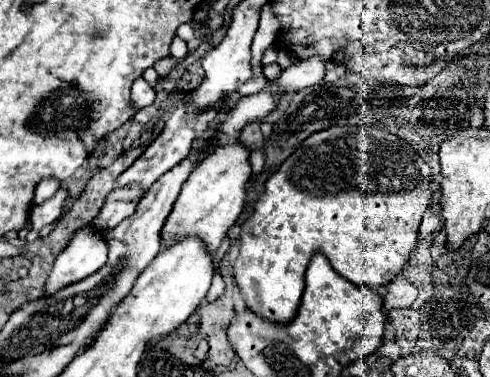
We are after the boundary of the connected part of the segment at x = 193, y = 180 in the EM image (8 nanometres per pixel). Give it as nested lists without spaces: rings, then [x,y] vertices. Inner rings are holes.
[[[238,141],[226,143],[220,149],[216,149],[212,155],[208,155],[204,161],[196,165],[188,181],[184,183],[172,213],[168,215],[164,223],[162,237],[162,249],[168,249],[176,245],[176,241],[182,241],[186,237],[198,237],[210,255],[216,253],[222,239],[226,237],[228,227],[236,221],[236,217],[242,213],[244,203],[244,183],[248,181],[252,169],[248,163],[250,149],[240,145]]]

